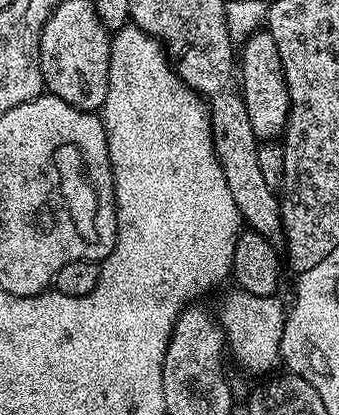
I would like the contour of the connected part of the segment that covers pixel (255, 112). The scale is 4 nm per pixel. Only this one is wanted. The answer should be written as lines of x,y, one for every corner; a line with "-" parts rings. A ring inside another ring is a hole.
259,28
253,34
249,34
241,46
240,89
243,102
247,106
252,130
262,142
281,139
286,133
290,115
290,97
280,64
280,48
276,48
276,40
272,40
269,30
265,28

